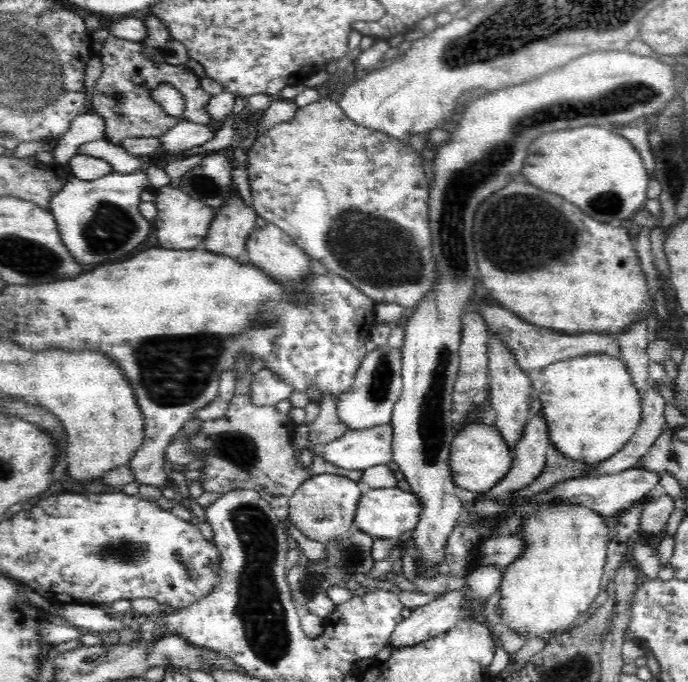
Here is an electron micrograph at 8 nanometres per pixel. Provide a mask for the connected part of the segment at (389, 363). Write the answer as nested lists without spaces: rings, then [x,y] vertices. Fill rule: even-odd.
[[[390,345],[380,346],[376,350],[367,353],[361,368],[357,372],[357,378],[354,379],[352,390],[348,394],[344,394],[336,403],[340,422],[343,422],[347,426],[347,430],[364,430],[364,428],[391,424],[394,405],[398,402],[399,396],[403,391],[402,368],[402,353],[390,347]]]

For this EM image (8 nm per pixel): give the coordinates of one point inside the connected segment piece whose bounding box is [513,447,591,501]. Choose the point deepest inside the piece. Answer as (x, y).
(559, 468)

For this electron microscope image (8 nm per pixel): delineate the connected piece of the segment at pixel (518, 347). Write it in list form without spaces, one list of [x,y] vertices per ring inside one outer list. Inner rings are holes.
[[[483,301],[478,302],[476,308],[478,308],[478,313],[488,325],[488,333],[499,334],[505,340],[506,346],[509,346],[513,356],[517,359],[518,368],[524,372],[528,370],[543,370],[550,364],[558,363],[559,361],[564,361],[575,356],[602,353],[609,354],[618,359],[621,355],[621,346],[618,346],[617,338],[613,334],[583,333],[572,335],[569,333],[560,333],[553,329],[546,329],[525,322],[499,305],[491,306]]]

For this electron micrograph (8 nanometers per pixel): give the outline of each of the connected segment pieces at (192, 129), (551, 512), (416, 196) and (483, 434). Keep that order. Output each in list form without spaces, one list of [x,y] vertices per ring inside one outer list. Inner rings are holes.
[[[180,120],[176,126],[158,137],[159,150],[170,154],[175,150],[190,150],[194,146],[210,142],[216,131],[216,128],[209,125],[201,126],[186,120]]]
[[[554,499],[540,503],[531,513],[524,515],[515,534],[522,539],[523,552],[505,567],[497,610],[500,620],[516,634],[528,639],[538,636],[539,644],[545,646],[550,638],[586,623],[595,605],[599,604],[603,596],[600,581],[608,556],[606,549],[611,541],[608,540],[608,525],[604,524],[602,514],[586,505]]]
[[[318,100],[304,107],[298,108],[294,118],[288,122],[280,122],[274,128],[270,128],[266,134],[256,138],[254,144],[248,148],[247,174],[251,195],[253,198],[253,209],[257,216],[261,216],[268,223],[278,225],[288,236],[311,258],[317,258],[330,273],[337,273],[345,277],[350,284],[356,285],[362,292],[366,293],[377,303],[394,302],[405,308],[412,309],[422,300],[423,294],[433,285],[435,281],[434,262],[431,258],[431,232],[427,228],[427,188],[429,187],[424,166],[420,155],[412,149],[406,141],[398,140],[397,137],[388,133],[380,132],[378,129],[366,128],[346,116],[340,105],[332,100]]]
[[[483,423],[466,426],[456,434],[450,448],[450,470],[455,486],[483,493],[496,486],[510,470],[513,463],[513,452],[506,445],[505,438],[498,428]]]

